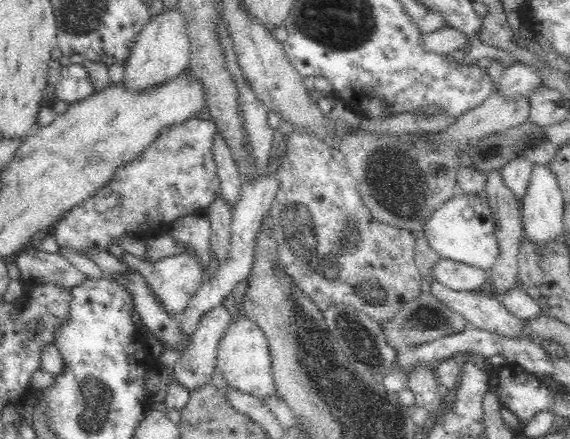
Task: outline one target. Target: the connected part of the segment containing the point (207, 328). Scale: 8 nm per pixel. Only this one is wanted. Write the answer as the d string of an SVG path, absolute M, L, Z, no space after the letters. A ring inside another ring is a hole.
M222 304L199 317L190 336L190 346L171 370L177 381L187 385L189 390L210 382L211 373L217 368L217 348L221 337L233 321L233 315Z

